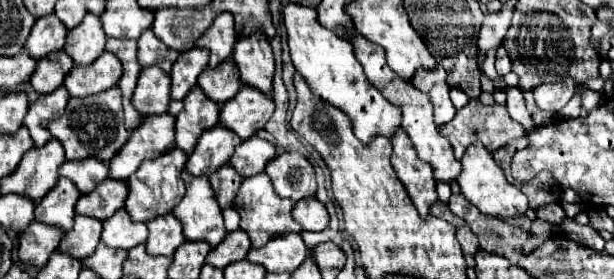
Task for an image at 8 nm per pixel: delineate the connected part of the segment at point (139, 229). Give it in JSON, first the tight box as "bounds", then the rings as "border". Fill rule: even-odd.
{"bounds":[102,208,148,250],"border":[[[120,208],[114,216],[104,220],[102,224],[104,224],[102,240],[114,248],[130,250],[136,244],[144,244],[148,238],[146,224],[130,222],[130,214],[126,214],[124,208]]]}

